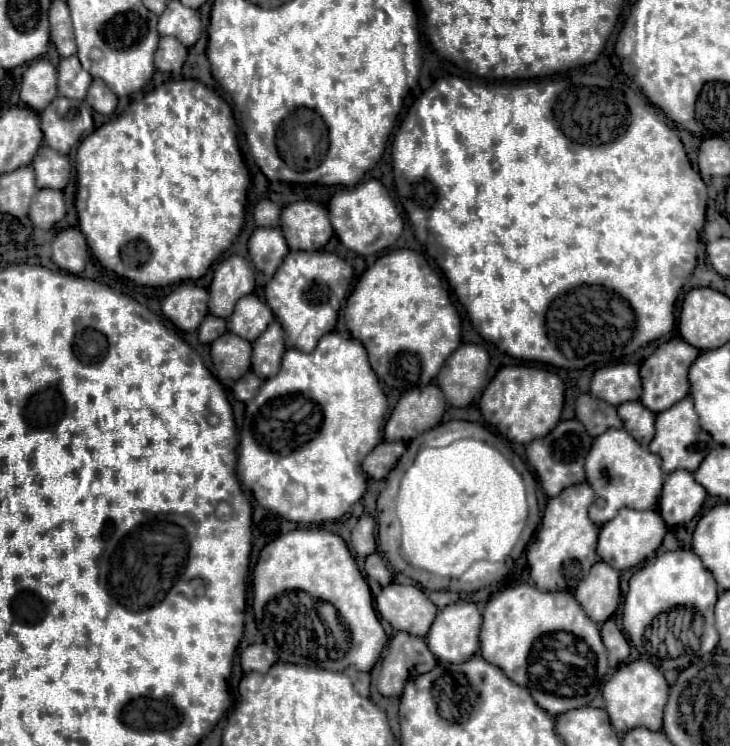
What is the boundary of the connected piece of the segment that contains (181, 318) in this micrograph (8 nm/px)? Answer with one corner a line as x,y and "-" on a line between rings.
185,282
163,300
161,310
183,332
195,332
207,316
207,300
209,294
205,288

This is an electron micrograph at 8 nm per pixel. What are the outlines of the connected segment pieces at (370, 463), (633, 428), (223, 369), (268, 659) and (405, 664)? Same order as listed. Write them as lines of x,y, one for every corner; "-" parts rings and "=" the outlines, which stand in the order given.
381,442
363,460
363,472
375,480
383,480
389,474
389,470
395,466
395,462
401,458
403,452
405,452
403,442
393,442
393,444
=
639,400
635,402
625,402
621,406
617,406
617,412
625,424
625,430
639,442
645,444
645,448
649,446
649,442
655,436
655,414
649,412
=
225,332
211,344
211,360
217,370
219,380
239,380
245,372
249,372
251,358
251,342
239,338
233,332
=
251,644
241,652
241,666
245,672
265,674
277,661
277,654
267,644
=
397,632
381,662
381,676
377,690
383,696
401,696
405,680
409,674
423,674
437,666
437,658
429,652
423,638
409,636
407,632

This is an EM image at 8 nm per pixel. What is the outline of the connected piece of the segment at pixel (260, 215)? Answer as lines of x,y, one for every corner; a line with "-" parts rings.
265,198
257,202
253,218
257,226
279,226
279,214
281,214
281,206

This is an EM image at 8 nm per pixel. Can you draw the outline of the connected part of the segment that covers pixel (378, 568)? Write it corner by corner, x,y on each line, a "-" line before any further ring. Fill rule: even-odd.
373,552
367,556
367,562
365,562
365,572
371,580
377,580
381,586
387,586
391,580
393,580
393,574
389,572
389,568
385,566
383,558
379,552

